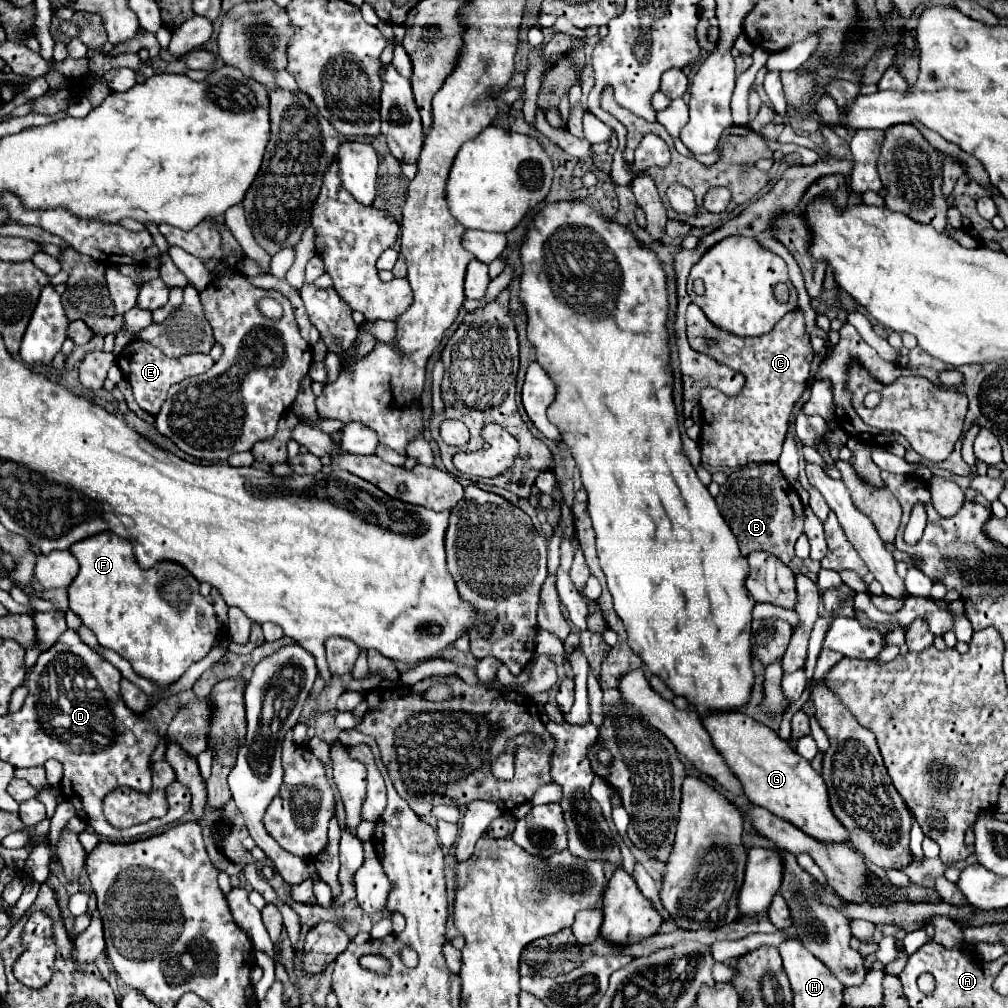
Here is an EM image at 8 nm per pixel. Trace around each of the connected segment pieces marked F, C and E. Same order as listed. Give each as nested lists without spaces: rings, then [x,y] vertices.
[[[104,531],[100,535],[92,535],[74,543],[70,553],[78,559],[80,571],[74,583],[68,587],[68,605],[80,615],[82,623],[92,629],[98,643],[106,649],[116,651],[124,659],[128,659],[134,671],[142,677],[156,681],[158,685],[170,685],[178,681],[184,671],[208,655],[218,635],[218,617],[212,605],[200,595],[198,579],[186,571],[184,565],[176,565],[172,561],[160,561],[150,569],[142,569],[136,563],[132,543],[126,539],[118,539],[112,531]]]
[[[692,303],[686,311],[686,325],[688,341],[694,351],[706,353],[746,377],[746,385],[736,397],[728,397],[712,387],[700,392],[702,463],[724,469],[744,467],[748,463],[776,463],[788,431],[792,407],[806,389],[814,361],[802,311],[798,309],[784,315],[766,335],[738,337],[716,329],[700,307]]]
[[[138,339],[138,341],[130,341],[124,347],[124,351],[118,355],[116,363],[122,369],[124,379],[130,381],[138,405],[144,411],[156,415],[160,411],[162,403],[166,401],[166,393],[168,393],[170,385],[174,385],[174,383],[178,383],[178,381],[182,381],[186,377],[192,377],[192,375],[208,371],[214,361],[212,361],[212,357],[208,353],[192,353],[192,355],[182,355],[182,357],[168,357],[156,345]]]

